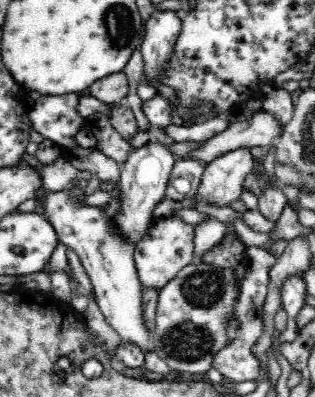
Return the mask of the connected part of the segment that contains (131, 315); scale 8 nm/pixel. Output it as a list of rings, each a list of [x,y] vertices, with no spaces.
[[[67,187],[58,193],[47,192],[44,207],[39,207],[40,214],[52,224],[60,241],[78,255],[93,285],[97,305],[105,321],[117,332],[122,343],[142,348],[145,357],[152,351],[148,348],[152,332],[145,324],[143,285],[133,258],[135,247],[112,230],[108,208],[74,203],[70,197],[71,191],[72,188]]]

